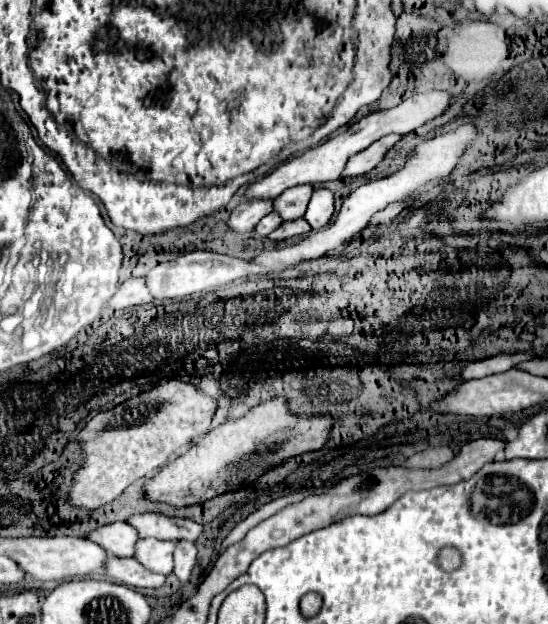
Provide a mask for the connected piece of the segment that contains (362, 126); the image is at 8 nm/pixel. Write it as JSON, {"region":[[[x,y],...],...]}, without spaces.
{"region":[[[426,92],[426,94],[416,94],[412,98],[406,98],[402,104],[388,108],[388,110],[376,110],[370,112],[368,116],[360,118],[358,122],[354,122],[352,126],[348,126],[346,130],[334,134],[332,138],[328,138],[326,142],[318,144],[316,148],[306,150],[304,154],[280,164],[274,172],[270,172],[262,182],[256,182],[244,198],[276,198],[280,196],[284,190],[298,186],[298,184],[318,184],[318,182],[328,182],[328,180],[338,180],[344,172],[344,166],[348,162],[348,158],[352,158],[352,154],[358,154],[360,150],[368,148],[372,142],[376,142],[378,138],[386,136],[386,134],[410,134],[416,128],[424,126],[426,122],[442,116],[446,112],[446,108],[454,102],[454,96],[448,92]]]}

